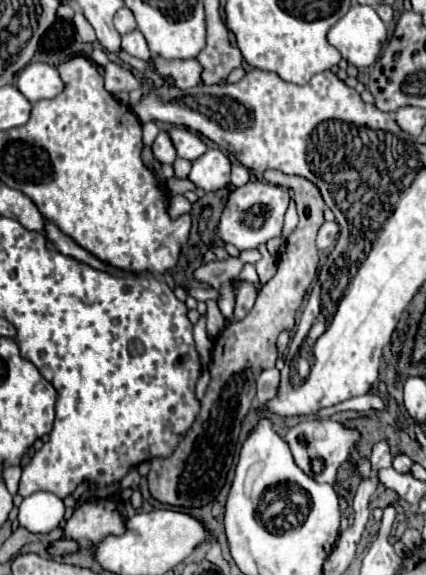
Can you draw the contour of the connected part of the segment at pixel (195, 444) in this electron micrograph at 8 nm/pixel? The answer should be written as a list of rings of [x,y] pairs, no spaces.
[[[279,170],[265,172],[267,182],[275,184],[275,178],[287,178],[287,186],[295,192],[299,224],[287,236],[285,252],[279,258],[277,274],[263,286],[247,318],[227,324],[225,330],[215,338],[209,364],[211,382],[205,392],[205,398],[201,400],[201,410],[197,414],[195,424],[169,458],[151,460],[151,468],[147,474],[149,492],[157,502],[169,504],[175,510],[189,512],[191,508],[201,508],[217,498],[219,490],[227,480],[229,470],[235,468],[239,456],[241,426],[255,398],[255,380],[265,368],[275,366],[277,336],[283,330],[293,330],[295,312],[299,310],[307,288],[317,276],[319,252],[315,246],[315,238],[323,224],[325,202],[319,194],[319,188],[307,178],[285,176]]]

